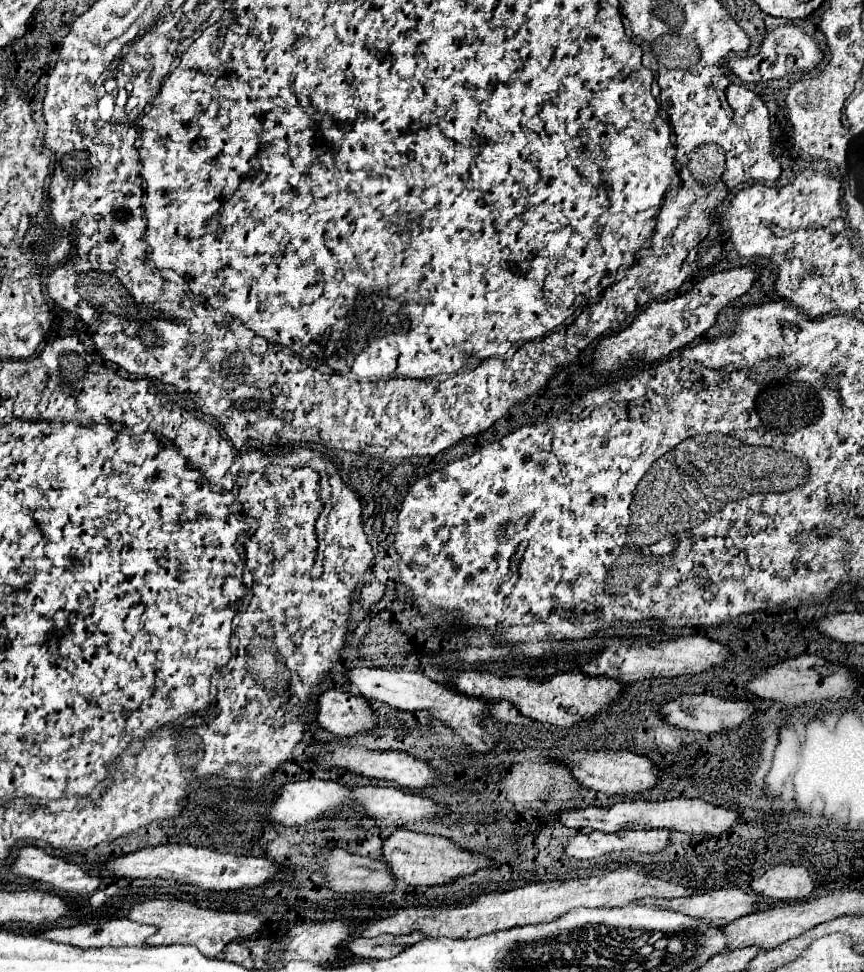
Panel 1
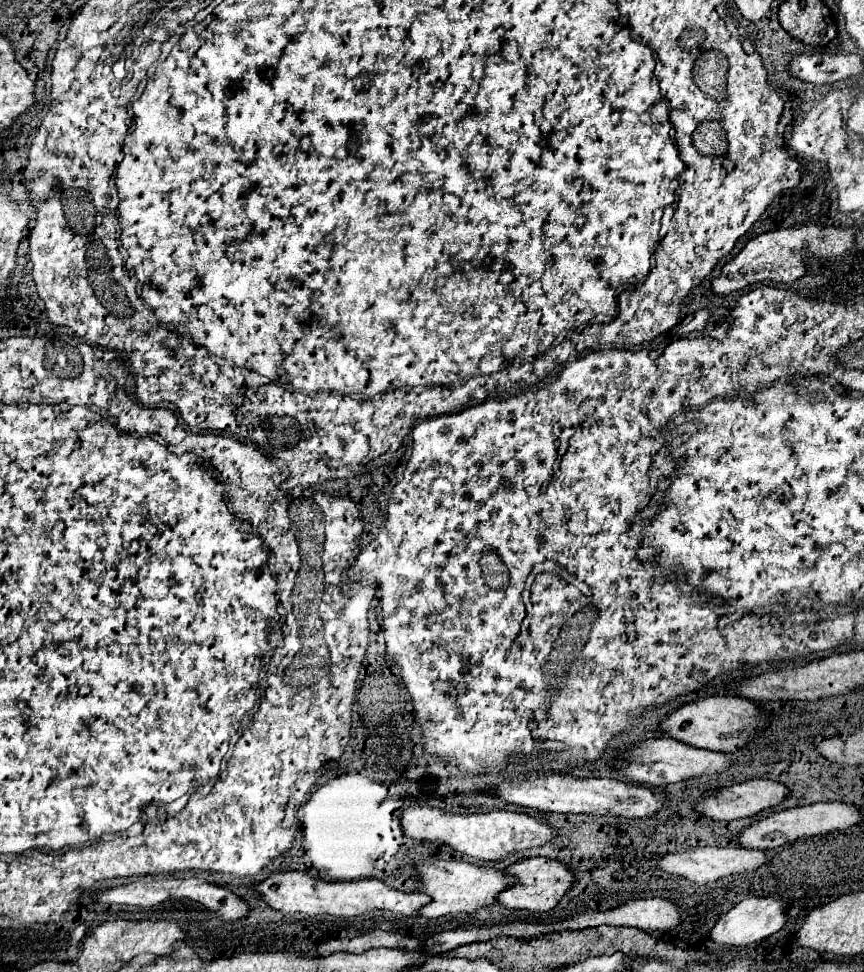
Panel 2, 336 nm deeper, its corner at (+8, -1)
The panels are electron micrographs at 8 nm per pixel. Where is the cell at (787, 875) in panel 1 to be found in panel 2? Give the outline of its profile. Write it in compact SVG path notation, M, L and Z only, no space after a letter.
M749 896L745 900L741 900L739 904L735 904L717 924L715 928L711 930L711 940L717 942L719 946L727 946L727 948L733 948L733 946L747 946L747 944L753 944L757 940L763 940L775 932L779 932L785 924L787 916L785 916L785 906L781 900L777 898L759 898L759 896Z

